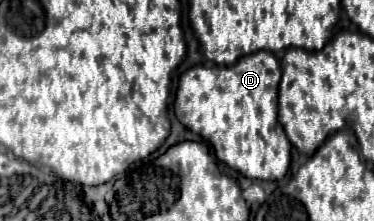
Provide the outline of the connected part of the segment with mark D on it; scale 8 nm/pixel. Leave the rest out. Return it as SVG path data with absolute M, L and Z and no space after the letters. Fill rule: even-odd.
M255 52L241 58L233 66L195 66L181 74L175 96L175 116L191 132L211 144L215 156L229 168L253 180L281 180L291 164L291 142L277 120L277 90L281 64L273 52Z

